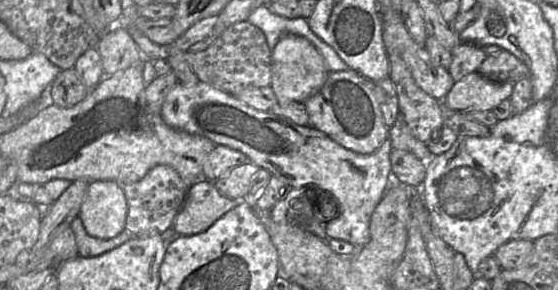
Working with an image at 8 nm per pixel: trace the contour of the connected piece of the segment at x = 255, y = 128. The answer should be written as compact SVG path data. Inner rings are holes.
M203 81L192 86L180 82L175 84L162 105L161 117L172 128L204 136L216 145L225 145L241 151L248 157L248 162L267 169L271 175L282 178L290 187L309 186L306 195L311 199L315 219L325 223L328 238L347 241L356 248L362 248L369 241L372 213L383 198L392 178L390 164L392 147L389 137L373 153L360 154L343 147L311 125L301 126L270 110L257 110L236 96Z

